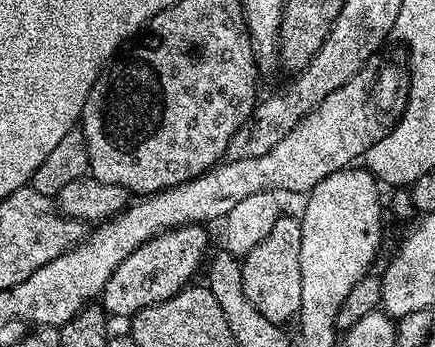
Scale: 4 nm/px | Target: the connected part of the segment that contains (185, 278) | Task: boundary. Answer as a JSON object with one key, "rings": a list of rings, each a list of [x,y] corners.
{"rings":[[[194,224],[191,226],[176,226],[173,230],[165,230],[162,234],[156,234],[151,240],[139,244],[133,252],[122,260],[115,272],[105,281],[105,287],[99,299],[100,305],[104,306],[106,315],[117,318],[132,319],[143,308],[159,304],[171,296],[178,294],[194,281],[193,273],[206,261],[205,249],[209,246],[209,234],[204,225]]]}

